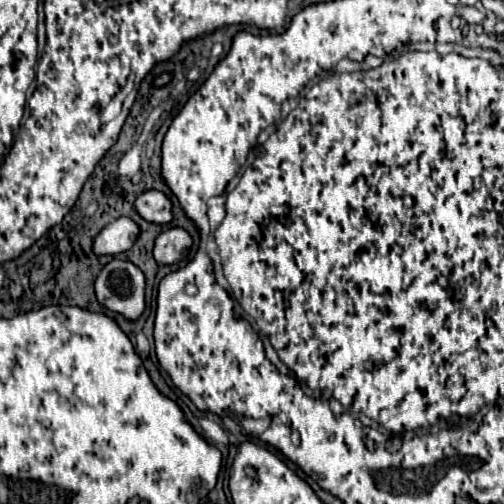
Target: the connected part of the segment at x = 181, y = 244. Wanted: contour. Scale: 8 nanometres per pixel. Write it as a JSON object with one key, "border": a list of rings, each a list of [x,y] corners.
{"border":[[[172,227],[158,235],[154,245],[154,259],[162,265],[180,263],[190,247],[192,247],[190,233],[182,227]]]}

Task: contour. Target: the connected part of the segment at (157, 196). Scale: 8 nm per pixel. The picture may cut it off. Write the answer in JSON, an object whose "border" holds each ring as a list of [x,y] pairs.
{"border":[[[144,191],[136,203],[134,203],[136,211],[150,223],[170,223],[174,219],[172,215],[172,201],[162,193],[162,191]]]}

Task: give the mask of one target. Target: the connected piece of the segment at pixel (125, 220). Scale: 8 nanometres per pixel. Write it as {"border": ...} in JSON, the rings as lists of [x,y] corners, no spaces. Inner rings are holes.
{"border":[[[120,217],[106,225],[94,239],[96,255],[118,255],[132,249],[134,241],[140,235],[140,227],[130,217]]]}

